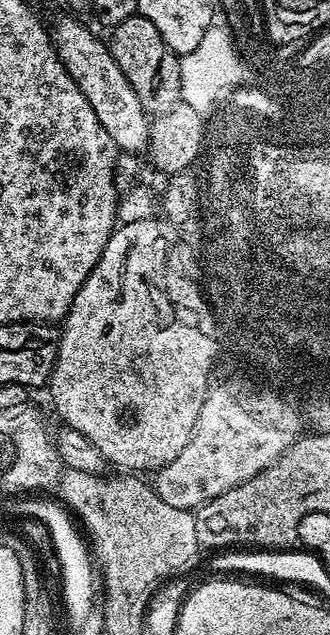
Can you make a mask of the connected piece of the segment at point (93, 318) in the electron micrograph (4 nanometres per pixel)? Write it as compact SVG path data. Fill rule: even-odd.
M134 217L129 223L123 223L121 222L113 230L112 236L108 238L108 244L98 261L98 265L90 273L90 277L86 279L82 285L82 289L78 289L78 293L72 302L72 307L63 320L62 326L64 326L64 331L62 327L58 335L56 363L52 367L50 388L52 387L52 403L56 406L56 411L60 414L61 421L64 422L61 424L67 430L82 433L86 437L86 441L90 441L94 445L94 449L98 449L98 453L102 453L102 457L111 466L113 463L116 469L123 469L128 473L144 473L140 471L155 473L161 467L165 467L170 461L174 461L174 457L178 457L178 453L182 453L182 449L186 449L186 445L194 433L194 425L198 421L198 413L202 413L202 401L206 397L210 386L208 374L212 371L212 361L215 359L218 351L216 347L216 327L214 323L208 326L208 339L204 339L204 335L196 335L196 331L156 331L157 321L150 319L148 310L146 309L144 280L149 278L157 269L160 269L166 261L170 239L166 234L165 224L159 218ZM146 345L150 345L150 355L156 355L156 353L162 355L162 353L168 353L168 351L174 353L180 347L180 357L186 355L186 365L144 365L144 347ZM127 409L131 413L130 419L124 419L123 417Z

